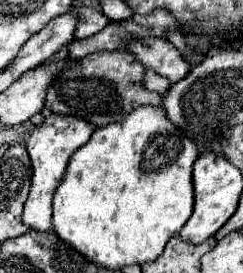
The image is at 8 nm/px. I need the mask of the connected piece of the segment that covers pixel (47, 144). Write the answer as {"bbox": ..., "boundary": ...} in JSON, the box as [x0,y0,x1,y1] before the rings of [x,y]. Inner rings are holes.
{"bbox":[22,113,96,233],"boundary":[[[52,113],[50,117],[46,117],[42,125],[32,125],[28,129],[28,133],[24,135],[24,141],[26,141],[28,155],[32,159],[34,173],[32,173],[30,193],[24,203],[24,213],[22,213],[24,225],[32,227],[38,233],[46,233],[52,227],[54,189],[58,189],[58,183],[62,183],[70,157],[74,155],[76,149],[80,149],[90,139],[94,129],[96,127],[92,123],[86,123],[86,121],[82,121],[78,117],[70,117],[70,115],[58,115],[58,113]]]}

